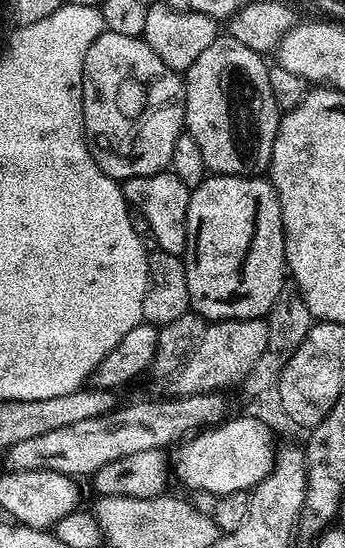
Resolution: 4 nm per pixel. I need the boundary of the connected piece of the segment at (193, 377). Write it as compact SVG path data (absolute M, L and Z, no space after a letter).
M228 318L214 320L207 325L204 340L194 355L187 358L181 367L183 395L225 391L233 382L249 379L256 360L265 352L268 344L269 321L266 318Z

